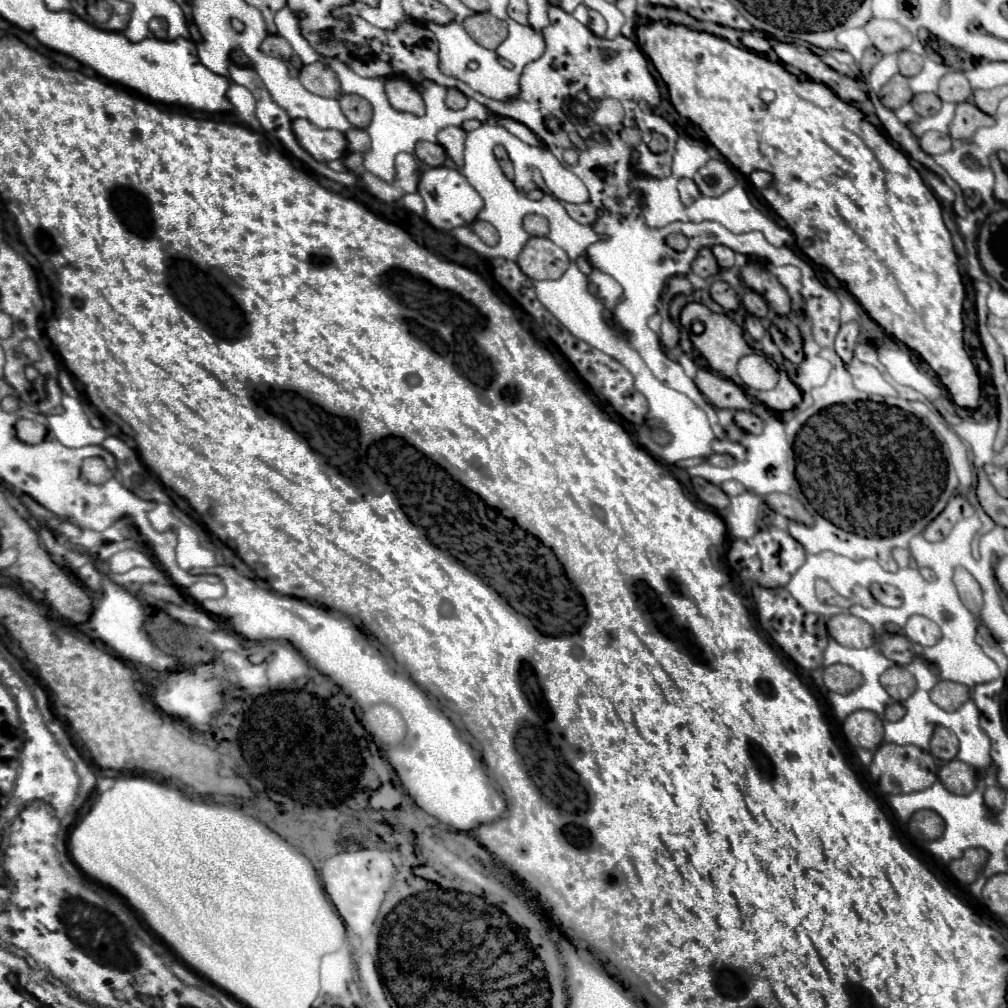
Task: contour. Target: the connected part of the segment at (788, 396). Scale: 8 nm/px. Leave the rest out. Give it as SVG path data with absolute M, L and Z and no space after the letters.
M780 372L780 386L776 386L774 390L770 390L770 392L748 390L748 394L750 394L752 398L756 398L758 402L762 402L764 406L768 406L770 410L774 410L774 412L792 410L792 408L798 406L800 400L802 400L800 390L794 386L794 382L792 382L784 372Z

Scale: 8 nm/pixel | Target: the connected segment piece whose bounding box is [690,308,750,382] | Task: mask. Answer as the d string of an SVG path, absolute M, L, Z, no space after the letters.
M708 308L702 324L704 332L690 332L690 342L706 358L708 366L714 372L736 382L736 364L742 356L750 352L750 346L746 344L740 326L732 318L724 314L714 314Z

